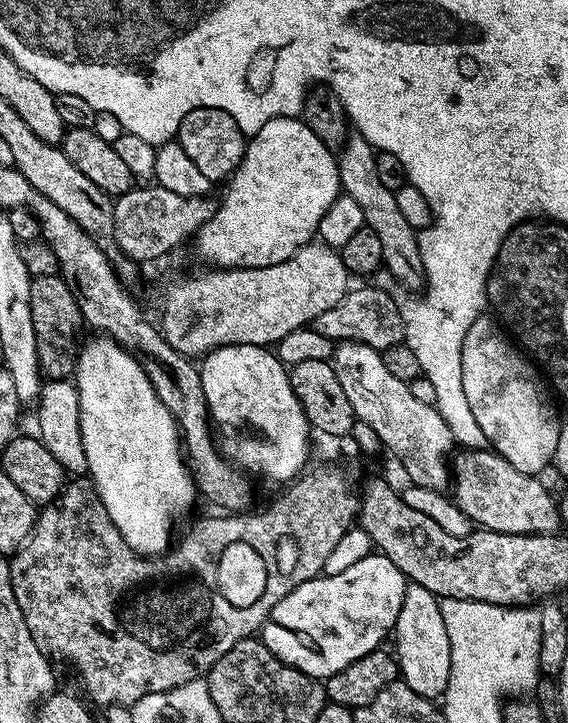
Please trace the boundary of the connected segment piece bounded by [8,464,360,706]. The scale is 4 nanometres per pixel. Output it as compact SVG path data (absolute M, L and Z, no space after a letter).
M326 464L297 476L277 500L268 504L272 512L284 512L284 516L272 516L272 520L268 520L268 524L280 524L280 540L276 540L276 548L268 548L264 540L256 544L256 548L264 552L268 568L272 568L272 576L268 576L268 592L264 592L264 600L260 600L256 608L247 608L248 612L232 612L235 606L222 598L216 568L216 563L221 563L221 552L228 539L222 536L216 542L198 545L193 557L183 553L182 542L161 555L142 556L122 538L91 483L84 478L73 480L76 481L65 483L64 489L39 509L36 525L27 540L16 549L8 569L18 610L22 610L22 618L34 642L45 657L57 656L73 664L84 687L83 695L93 705L101 706L131 706L146 694L174 690L186 682L201 679L235 643L255 637L272 607L286 598L290 590L323 573L330 550L334 550L342 534L353 527L360 510L357 485L356 488L352 485L346 469Z

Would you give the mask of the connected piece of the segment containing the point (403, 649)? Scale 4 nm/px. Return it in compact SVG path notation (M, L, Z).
M409 583L405 587L402 610L396 619L395 636L394 659L402 683L427 700L435 701L443 697L450 682L450 638L446 638L446 622L442 622L440 600L426 590L426 586Z

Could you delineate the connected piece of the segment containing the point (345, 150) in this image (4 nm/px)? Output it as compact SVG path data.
M359 134L349 135L338 152L338 163L340 166L340 187L342 192L354 198L362 210L362 218L365 225L374 234L378 234L378 242L382 242L383 267L404 288L423 289L424 267L416 241L417 233L406 222L406 217L398 211L396 193L386 190L382 181L378 178L376 169L377 149L364 136Z

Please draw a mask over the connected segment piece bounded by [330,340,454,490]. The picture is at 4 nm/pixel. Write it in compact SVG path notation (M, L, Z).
M346 340L335 345L330 360L357 421L370 426L370 430L378 434L381 445L400 459L409 481L423 488L447 489L450 484L450 464L446 457L453 451L454 441L450 426L446 426L436 407L418 402L408 385L386 370L375 348Z

